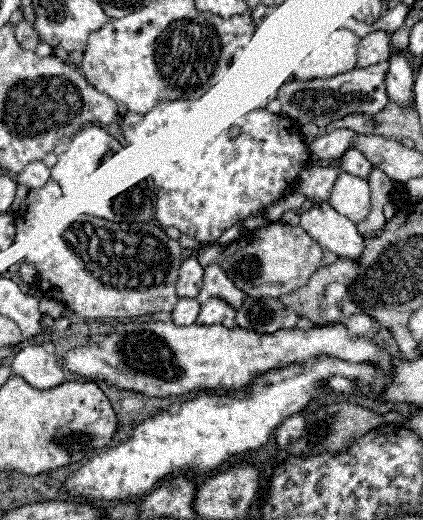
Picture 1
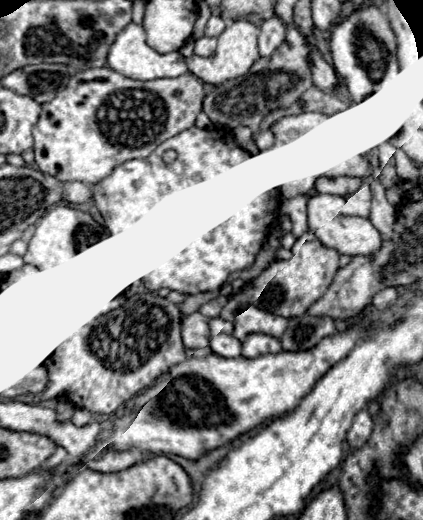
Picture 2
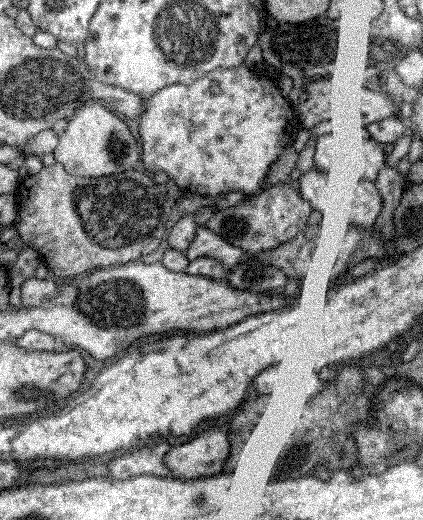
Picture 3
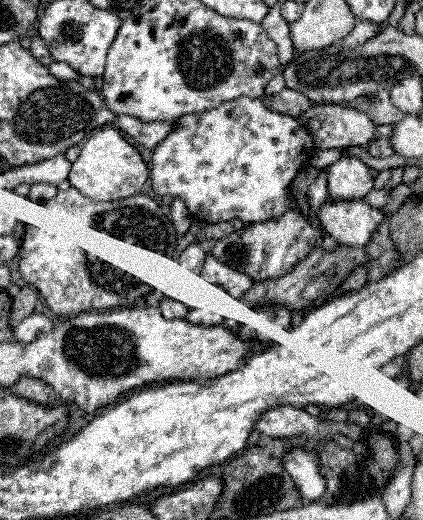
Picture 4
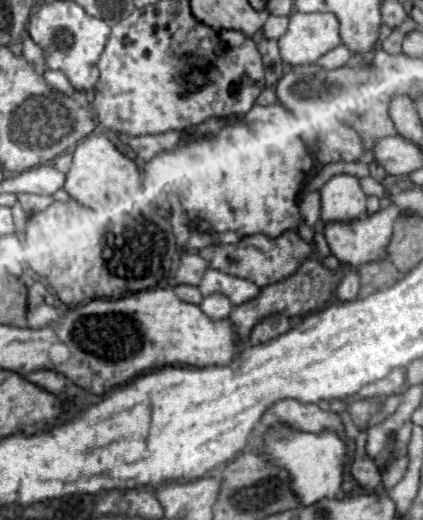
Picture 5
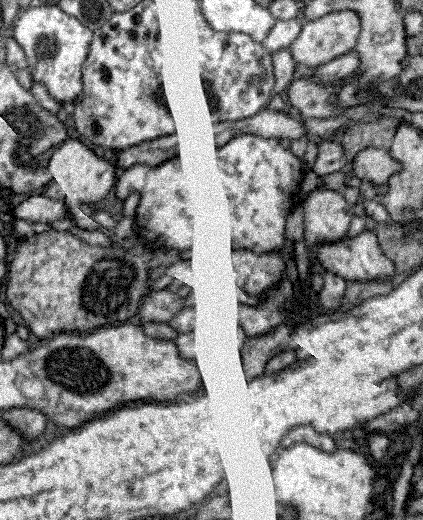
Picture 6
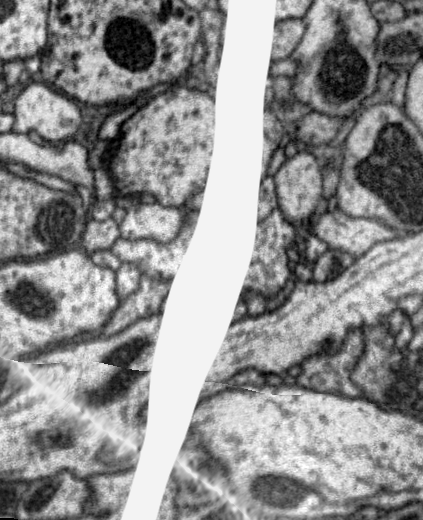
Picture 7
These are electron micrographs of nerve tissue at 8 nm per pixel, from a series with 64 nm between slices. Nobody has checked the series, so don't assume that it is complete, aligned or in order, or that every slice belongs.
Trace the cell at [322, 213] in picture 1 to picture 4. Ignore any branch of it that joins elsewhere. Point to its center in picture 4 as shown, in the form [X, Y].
[353, 222]

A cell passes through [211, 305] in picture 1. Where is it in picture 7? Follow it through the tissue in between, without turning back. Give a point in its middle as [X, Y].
[127, 279]

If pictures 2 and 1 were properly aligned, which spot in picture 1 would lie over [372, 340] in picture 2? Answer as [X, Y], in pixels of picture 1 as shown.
[332, 359]

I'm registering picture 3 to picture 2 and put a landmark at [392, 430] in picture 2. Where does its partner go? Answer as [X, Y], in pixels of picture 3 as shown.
[332, 396]

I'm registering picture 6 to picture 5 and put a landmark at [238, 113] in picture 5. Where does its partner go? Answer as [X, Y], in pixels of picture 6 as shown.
[245, 117]

